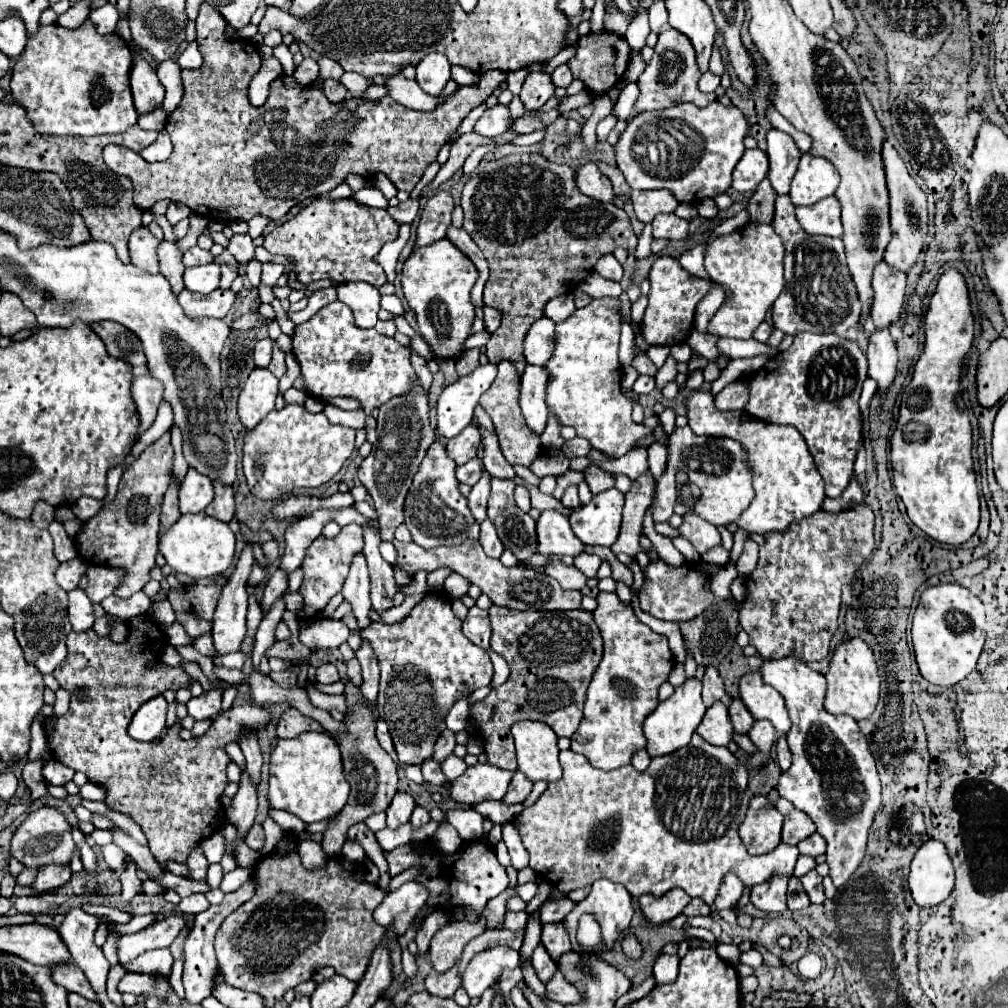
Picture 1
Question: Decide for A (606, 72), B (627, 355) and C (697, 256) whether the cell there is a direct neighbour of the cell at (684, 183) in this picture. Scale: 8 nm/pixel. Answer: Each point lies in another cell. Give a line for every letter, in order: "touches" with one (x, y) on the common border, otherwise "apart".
A: apart
B: apart
C: apart

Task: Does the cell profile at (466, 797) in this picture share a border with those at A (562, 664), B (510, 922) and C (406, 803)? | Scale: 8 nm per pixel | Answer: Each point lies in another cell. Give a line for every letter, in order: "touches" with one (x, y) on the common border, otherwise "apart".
A: touches (500, 767)
B: apart
C: apart

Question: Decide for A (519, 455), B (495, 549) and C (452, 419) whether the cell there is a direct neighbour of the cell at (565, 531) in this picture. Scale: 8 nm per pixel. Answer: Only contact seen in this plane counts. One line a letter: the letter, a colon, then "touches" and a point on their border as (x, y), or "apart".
A: apart
B: apart
C: apart

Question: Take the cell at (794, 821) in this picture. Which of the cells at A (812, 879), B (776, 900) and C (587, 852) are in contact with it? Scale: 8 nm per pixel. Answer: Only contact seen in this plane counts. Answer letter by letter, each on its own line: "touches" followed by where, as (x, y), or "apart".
A: apart
B: apart
C: touches (788, 843)

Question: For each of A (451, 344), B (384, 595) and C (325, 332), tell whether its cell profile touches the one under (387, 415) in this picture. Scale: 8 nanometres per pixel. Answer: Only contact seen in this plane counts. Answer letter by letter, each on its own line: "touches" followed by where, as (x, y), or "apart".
A: apart
B: touches (379, 532)
C: touches (399, 395)

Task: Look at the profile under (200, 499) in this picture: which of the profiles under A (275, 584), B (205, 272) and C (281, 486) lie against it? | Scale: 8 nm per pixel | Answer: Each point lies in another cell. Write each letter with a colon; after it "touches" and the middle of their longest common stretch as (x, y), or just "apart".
A: apart
B: apart
C: apart

